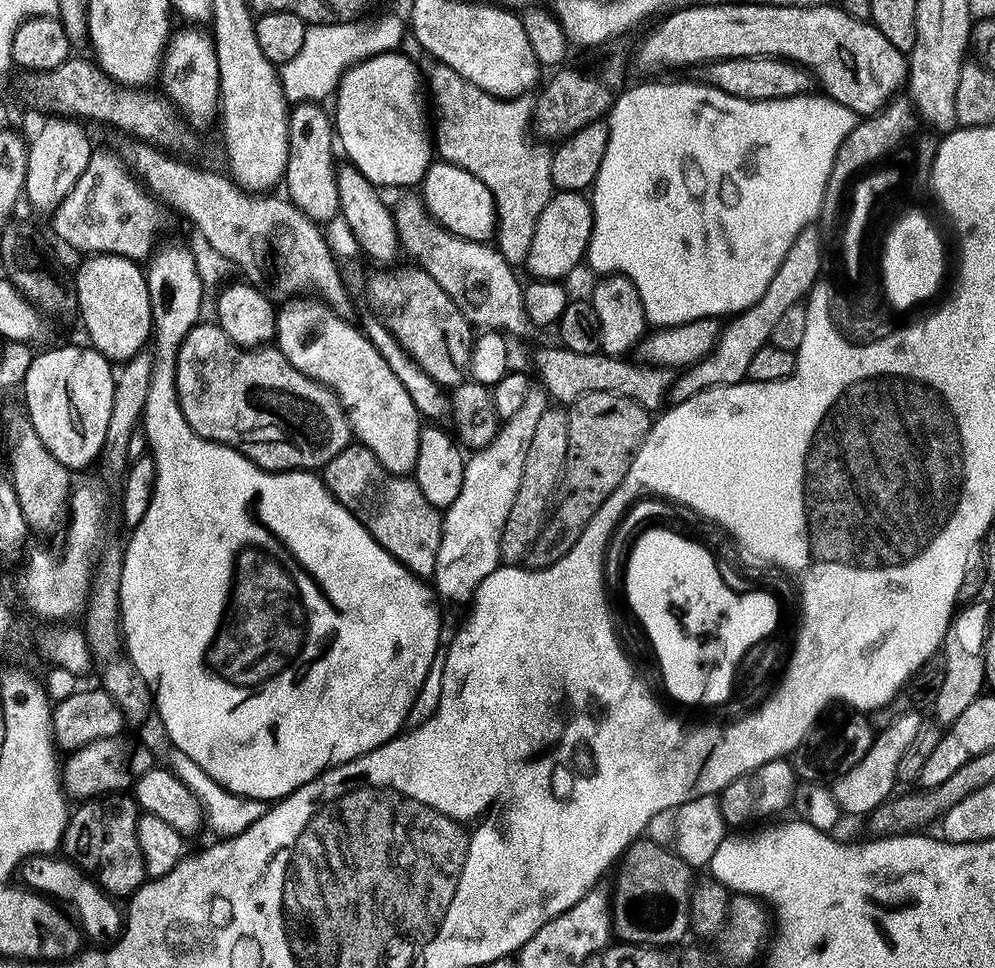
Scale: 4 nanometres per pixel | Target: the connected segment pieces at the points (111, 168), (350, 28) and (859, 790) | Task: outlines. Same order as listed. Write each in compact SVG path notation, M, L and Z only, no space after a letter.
M96 150L86 170L82 170L82 178L74 182L70 194L51 213L50 220L57 238L76 252L125 256L128 260L144 262L157 247L156 235L164 224L163 211L160 200L133 175L119 155Z
M388 14L382 18L374 21L374 22L364 22L364 21L365 20L357 20L357 21L352 21L352 22L348 22L348 23L336 23L336 24L332 24L332 25L314 25L314 26L309 25L307 27L306 37L302 40L301 49L299 50L298 54L296 54L294 56L294 58L289 60L289 62L282 64L278 70L280 73L280 82L283 86L284 98L285 98L285 100L288 101L288 103L290 103L290 104L317 103L317 102L324 101L323 99L326 97L328 97L328 99L329 99L335 93L336 87L337 87L337 85L340 84L340 80L341 80L341 78L347 68L352 67L353 65L358 63L358 61L362 61L362 60L366 59L367 57L374 57L380 53L395 51L400 46L399 42L403 38L404 32L405 32L405 36L406 36L405 19L403 22L403 20L396 14Z
M904 712L901 716L894 717L884 729L881 727L877 731L874 742L870 746L870 750L866 750L862 762L858 762L858 766L854 766L854 770L840 776L831 785L841 813L848 815L849 812L852 816L867 817L883 800L887 800L893 795L892 787L897 787L898 784L896 779L898 762L921 726L922 719L920 720L918 713Z

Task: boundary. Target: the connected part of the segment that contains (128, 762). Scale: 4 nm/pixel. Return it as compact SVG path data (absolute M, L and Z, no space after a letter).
M123 735L95 740L67 753L68 761L62 764L62 788L66 793L79 798L95 798L109 794L120 794L131 789L142 774L154 766L152 751L135 738L124 740Z

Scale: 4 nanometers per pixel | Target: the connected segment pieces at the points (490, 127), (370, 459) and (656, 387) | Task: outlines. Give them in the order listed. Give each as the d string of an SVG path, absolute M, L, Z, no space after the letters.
M436 62L431 65L433 68L426 72L426 88L432 91L432 104L436 107L436 120L434 116L434 148L438 153L439 159L446 164L457 164L462 170L466 170L470 174L474 174L474 178L478 178L478 182L482 182L486 186L486 190L490 190L490 194L494 198L494 206L496 207L496 235L494 237L495 247L505 256L506 262L513 266L523 265L528 259L528 251L530 250L530 242L534 238L534 226L538 226L538 214L542 214L542 210L546 210L546 202L550 202L554 187L551 180L551 158L553 149L547 148L547 143L541 142L534 138L530 129L533 127L533 105L534 100L531 95L513 96L505 98L503 96L491 96L486 90L482 90L478 86L474 86L474 82L470 82L466 78L462 78L462 74L458 74L454 70L450 70L450 66Z
M353 442L348 445L347 448L342 450L342 454L336 454L334 458L330 458L330 462L324 465L322 469L322 479L324 481L325 488L331 496L338 501L359 524L369 532L376 539L378 543L382 545L394 557L402 566L406 566L415 574L421 578L430 578L434 574L434 566L438 562L438 546L442 542L442 526L444 525L444 518L441 509L430 506L430 502L426 502L426 494L422 494L422 490L418 490L415 479L408 476L395 476L394 473L388 472L382 466L382 462L378 462L378 458L374 458L374 454L368 449L365 444L359 442Z
M542 348L534 356L534 364L541 378L541 387L559 405L567 406L587 393L610 392L628 397L647 409L657 411L671 391L673 373L666 368L650 367L628 358L608 356L601 352L577 354L569 348Z

